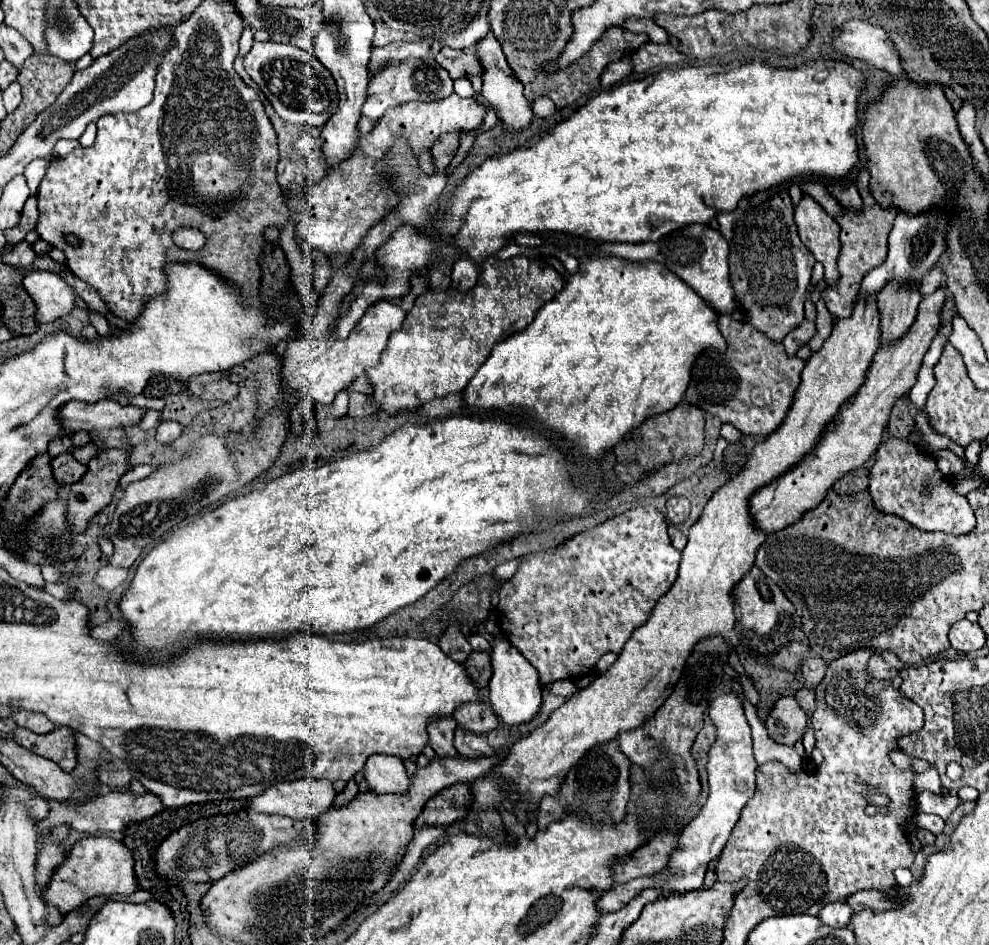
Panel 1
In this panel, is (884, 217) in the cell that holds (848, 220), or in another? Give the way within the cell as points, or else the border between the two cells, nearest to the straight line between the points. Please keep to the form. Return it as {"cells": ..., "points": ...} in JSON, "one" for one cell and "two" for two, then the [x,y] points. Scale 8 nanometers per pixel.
{"cells":"one","points":[[861,230]]}

